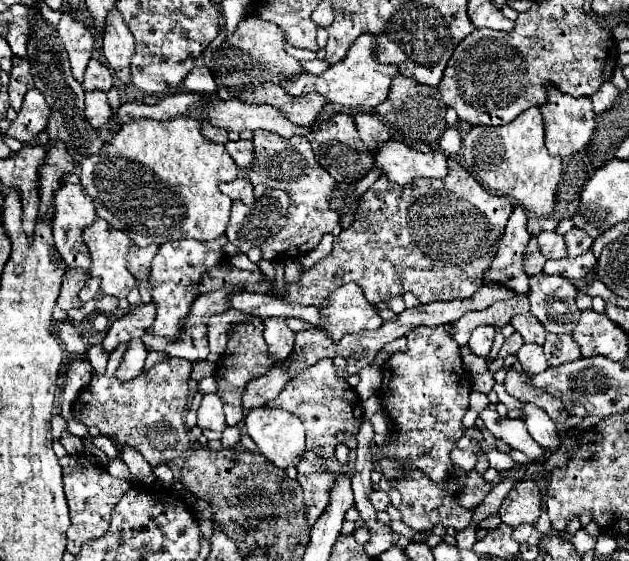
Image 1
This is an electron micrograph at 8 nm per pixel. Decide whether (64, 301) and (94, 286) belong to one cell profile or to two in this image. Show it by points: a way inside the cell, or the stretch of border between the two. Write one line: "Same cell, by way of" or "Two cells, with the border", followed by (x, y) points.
Two cells, with the border (81, 302), (78, 295), (79, 292), (83, 289), (83, 286), (86, 285), (86, 283), (88, 282), (89, 277)

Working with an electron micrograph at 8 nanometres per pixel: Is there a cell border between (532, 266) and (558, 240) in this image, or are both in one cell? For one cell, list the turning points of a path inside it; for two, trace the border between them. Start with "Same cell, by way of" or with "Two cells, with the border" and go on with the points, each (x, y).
Two cells, with the border (536, 236), (537, 248), (539, 249), (539, 252), (544, 257), (546, 257), (547, 260)

